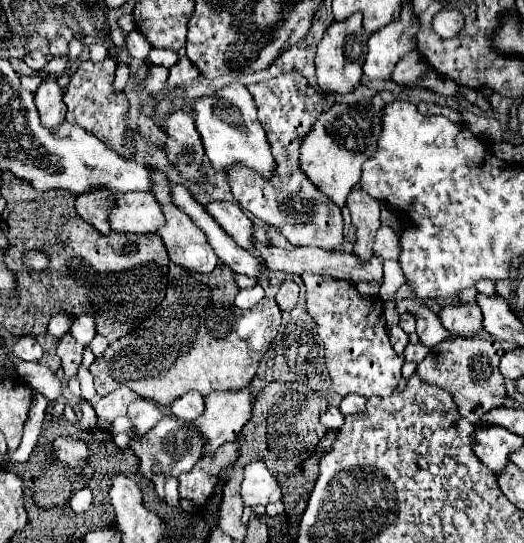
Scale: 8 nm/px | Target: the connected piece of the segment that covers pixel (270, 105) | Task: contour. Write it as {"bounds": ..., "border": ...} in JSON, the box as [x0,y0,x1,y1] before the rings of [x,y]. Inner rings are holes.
{"bounds":[227,73,343,251],"border":[[[299,73],[279,75],[265,83],[253,83],[247,89],[251,91],[253,101],[259,109],[259,119],[263,123],[263,129],[267,131],[277,169],[275,177],[269,181],[259,179],[259,175],[247,167],[233,167],[231,171],[227,171],[235,201],[261,221],[277,227],[289,239],[289,243],[317,245],[321,249],[333,251],[343,243],[341,209],[331,203],[331,199],[321,195],[321,191],[303,175],[299,167],[299,147],[303,135],[307,135],[307,131],[311,131],[311,127],[315,125],[315,117],[327,111],[335,103],[335,99],[325,97],[317,89],[309,87],[307,79],[303,79]],[[259,95],[265,95],[265,101],[261,105]]]}

